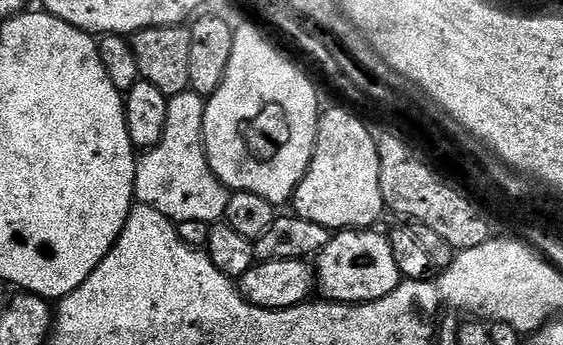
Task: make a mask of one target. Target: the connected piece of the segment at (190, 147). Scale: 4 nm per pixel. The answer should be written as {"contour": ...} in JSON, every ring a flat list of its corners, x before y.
{"contour":[[192,90,170,97,163,138,137,159,136,201,151,206,176,224,183,221,207,221,210,224,222,221,231,195,230,189,211,170,206,158,205,106,204,97]]}

